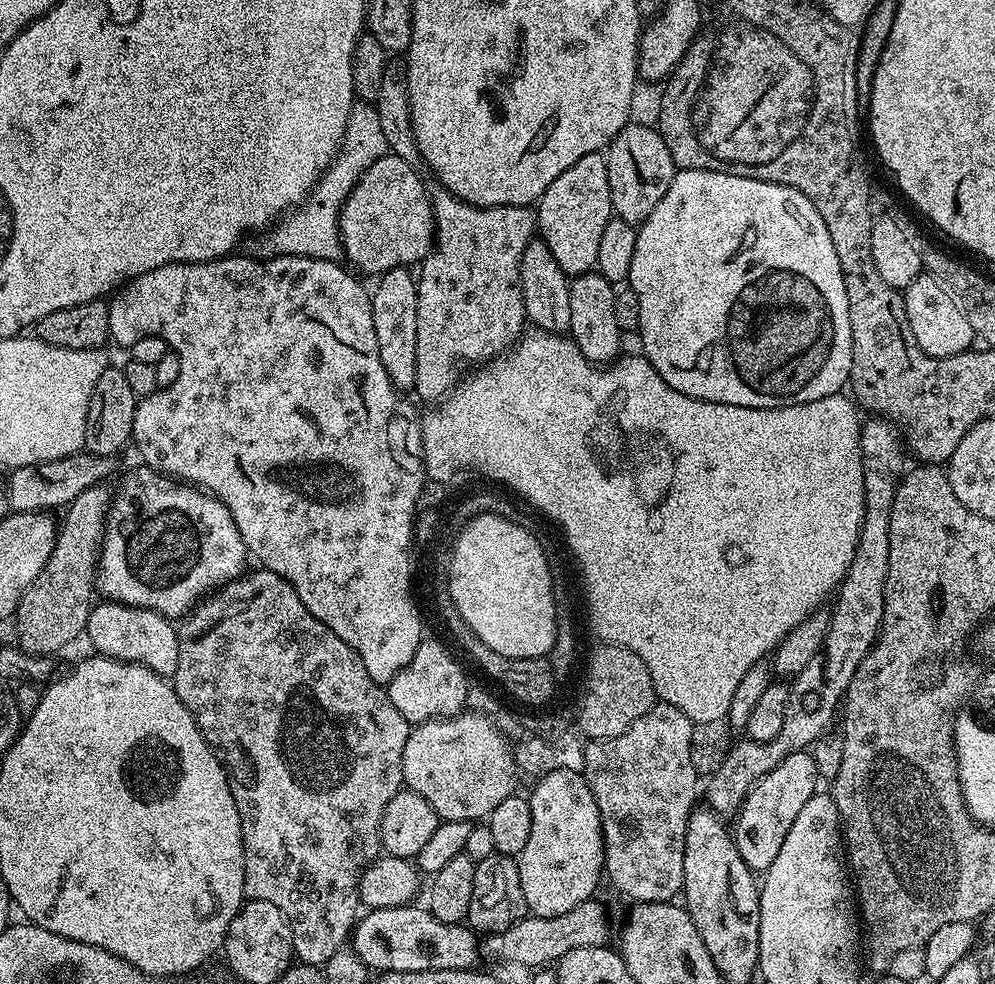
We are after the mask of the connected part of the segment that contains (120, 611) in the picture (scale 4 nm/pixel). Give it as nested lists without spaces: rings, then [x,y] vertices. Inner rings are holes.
[[[115,602],[93,603],[86,629],[86,640],[96,647],[93,649],[101,656],[108,656],[112,660],[124,660],[128,664],[141,664],[165,678],[171,678],[178,666],[180,634],[177,625],[154,610]]]

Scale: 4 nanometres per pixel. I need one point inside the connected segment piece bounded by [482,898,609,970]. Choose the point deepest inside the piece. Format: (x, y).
(535, 942)

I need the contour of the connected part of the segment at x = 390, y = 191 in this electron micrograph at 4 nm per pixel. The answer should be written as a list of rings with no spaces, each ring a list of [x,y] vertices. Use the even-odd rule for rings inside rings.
[[[395,154],[375,160],[340,206],[342,256],[357,273],[383,274],[391,268],[415,265],[432,251],[435,234],[429,189],[424,189],[419,174]]]

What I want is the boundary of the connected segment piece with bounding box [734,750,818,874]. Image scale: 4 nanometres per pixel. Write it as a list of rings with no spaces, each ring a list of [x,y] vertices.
[[[808,750],[790,754],[779,766],[770,770],[770,774],[757,780],[735,817],[734,839],[746,866],[753,873],[767,872],[770,862],[778,858],[778,850],[782,850],[782,842],[786,842],[786,834],[790,834],[794,818],[798,818],[802,806],[806,806],[818,790],[816,760],[812,754]]]

